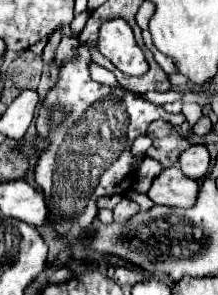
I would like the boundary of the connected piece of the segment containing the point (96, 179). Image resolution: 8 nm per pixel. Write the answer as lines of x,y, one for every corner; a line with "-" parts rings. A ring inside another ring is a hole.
80,45
78,49
78,59
68,63
66,67
60,69
60,77
58,77
58,83
54,89
48,91
46,99
44,99
44,107
38,111
38,119
36,119
36,129
40,135
46,135
50,137
50,149
46,149
46,153
40,155
38,159
38,165
34,167
34,179
36,179
36,187
42,189
42,195
48,203
48,211
52,215
56,215
54,223
56,223
56,233
58,237
66,233
78,233
82,227
90,227
94,217
98,215
98,199
108,195
108,193
126,193
132,185
132,173
138,169
140,161
132,159
130,155
130,143
138,137
138,135
144,135
146,133
146,127
154,121
154,119
163,119
169,122
173,127
180,127
185,119
182,113
171,114
160,109
158,105
152,105
148,103
144,97
140,95
134,95
132,91
126,91
126,89
112,89
112,87
106,87
106,85
100,85
96,81
92,81
90,73
88,73
88,63
90,63
90,51
86,47
-
52,105
60,105
64,109
70,109
72,115
64,121
64,125
60,127
52,127
50,121
48,121
48,109

